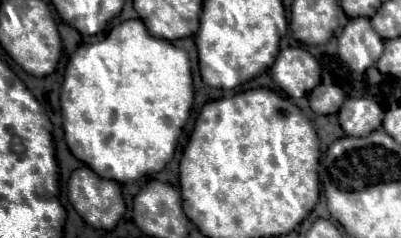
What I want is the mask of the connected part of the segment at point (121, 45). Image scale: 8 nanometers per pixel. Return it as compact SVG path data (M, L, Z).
M129 19L113 27L103 41L79 45L65 69L61 87L61 113L65 141L71 153L103 179L129 185L141 177L159 173L171 161L183 125L193 103L193 79L189 55L165 39L149 35L141 19Z

